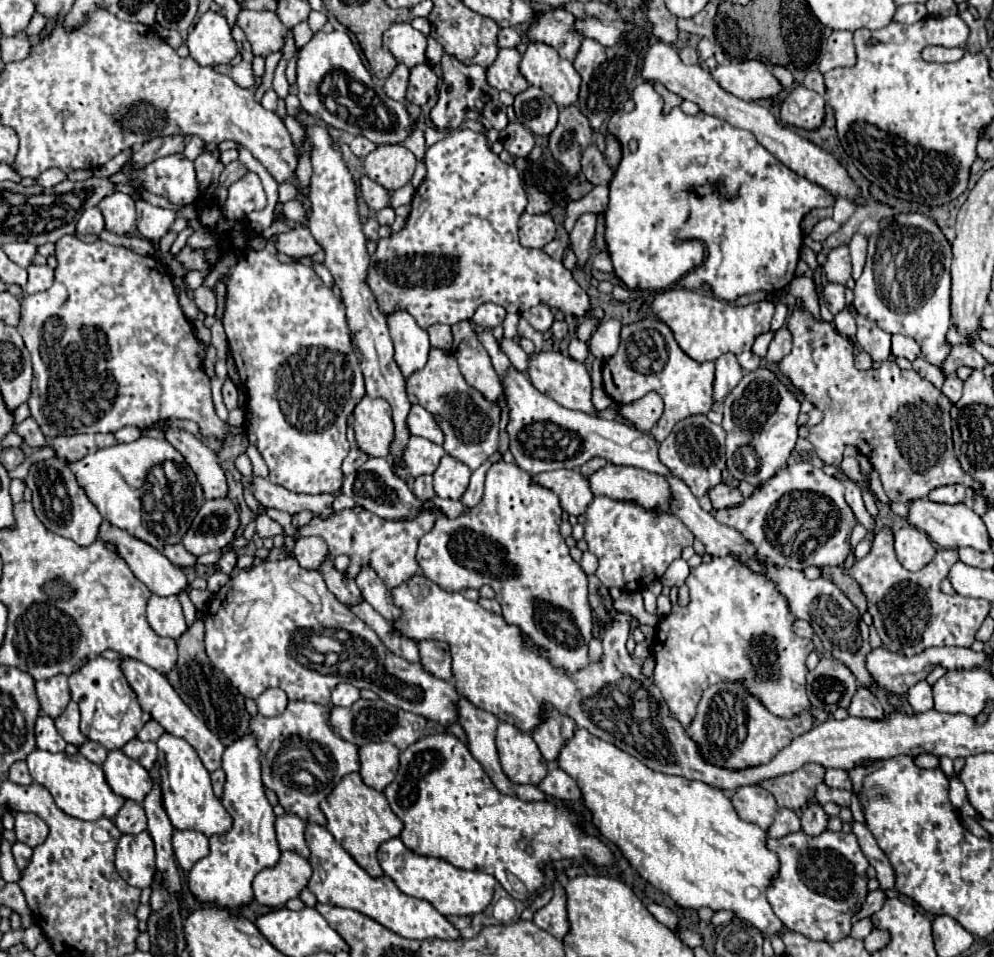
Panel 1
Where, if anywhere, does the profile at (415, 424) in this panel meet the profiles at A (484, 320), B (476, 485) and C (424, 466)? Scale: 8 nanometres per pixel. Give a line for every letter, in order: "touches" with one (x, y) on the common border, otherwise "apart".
A: apart
B: apart
C: touches (427, 439)

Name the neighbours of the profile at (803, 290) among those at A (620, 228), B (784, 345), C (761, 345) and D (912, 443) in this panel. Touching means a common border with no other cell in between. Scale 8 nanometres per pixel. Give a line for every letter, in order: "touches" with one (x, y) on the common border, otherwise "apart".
A: touches (788, 283)
B: apart
C: apart
D: touches (811, 313)

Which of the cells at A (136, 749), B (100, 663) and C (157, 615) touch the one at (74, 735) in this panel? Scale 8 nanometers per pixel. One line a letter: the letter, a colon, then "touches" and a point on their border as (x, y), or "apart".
A: apart
B: touches (79, 719)
C: apart

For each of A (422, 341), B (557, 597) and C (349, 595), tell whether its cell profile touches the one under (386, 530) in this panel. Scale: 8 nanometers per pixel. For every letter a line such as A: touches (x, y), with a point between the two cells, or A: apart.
A: apart
B: touches (418, 543)
C: touches (348, 577)

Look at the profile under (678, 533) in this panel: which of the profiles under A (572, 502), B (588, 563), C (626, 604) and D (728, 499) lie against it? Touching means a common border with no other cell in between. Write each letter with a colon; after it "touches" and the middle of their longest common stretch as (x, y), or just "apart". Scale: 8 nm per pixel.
A: touches (588, 505)
B: touches (596, 558)
C: touches (632, 590)
D: apart

